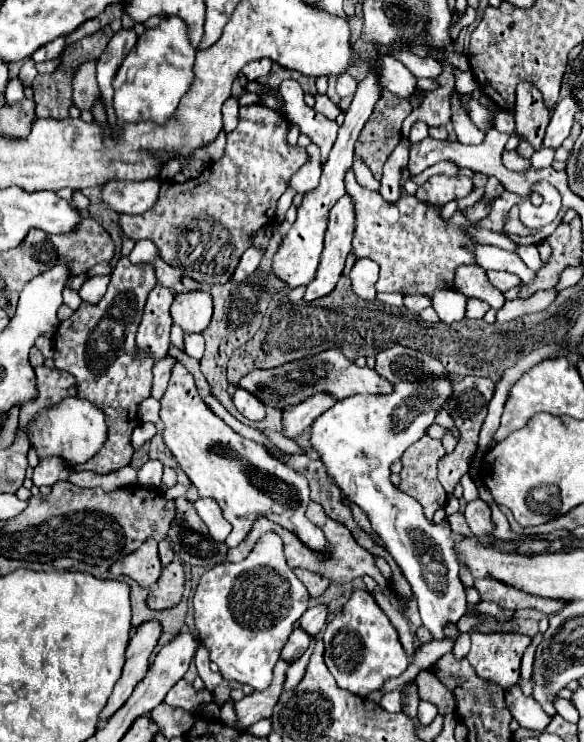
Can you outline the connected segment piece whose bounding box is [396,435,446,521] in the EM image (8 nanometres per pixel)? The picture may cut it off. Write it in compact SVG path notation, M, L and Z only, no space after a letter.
M422 437L410 445L402 457L400 483L396 485L402 493L414 497L422 507L428 521L432 521L434 511L446 505L446 491L436 479L436 463L444 455L444 447L438 439Z

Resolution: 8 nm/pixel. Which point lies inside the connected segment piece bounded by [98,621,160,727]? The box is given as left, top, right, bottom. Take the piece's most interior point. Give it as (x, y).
(141, 646)

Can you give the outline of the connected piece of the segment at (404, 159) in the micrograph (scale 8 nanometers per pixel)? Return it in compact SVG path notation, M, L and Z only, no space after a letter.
M402 137L402 141L396 145L392 155L388 157L384 165L384 175L380 179L378 193L384 201L398 201L400 199L400 169L408 163L408 143Z

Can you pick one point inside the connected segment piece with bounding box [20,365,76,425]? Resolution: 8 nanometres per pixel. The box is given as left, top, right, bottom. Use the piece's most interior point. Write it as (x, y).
(53, 384)

